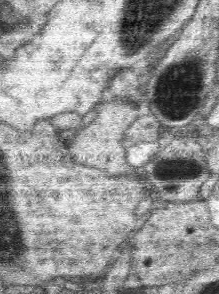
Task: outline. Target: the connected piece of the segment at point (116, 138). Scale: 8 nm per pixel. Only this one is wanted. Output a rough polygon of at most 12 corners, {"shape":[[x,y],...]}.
{"shape":[[129,100],[101,104],[69,146],[73,160],[137,177],[121,138],[139,116]]}

